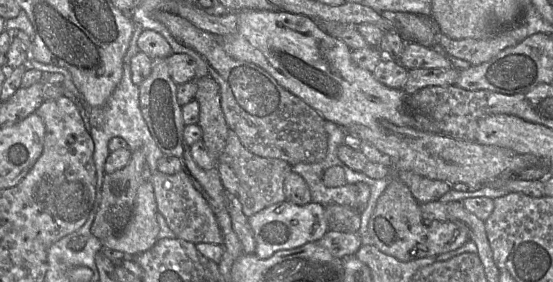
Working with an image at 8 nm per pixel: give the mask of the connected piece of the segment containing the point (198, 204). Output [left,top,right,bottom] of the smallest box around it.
[150,170,222,245]

